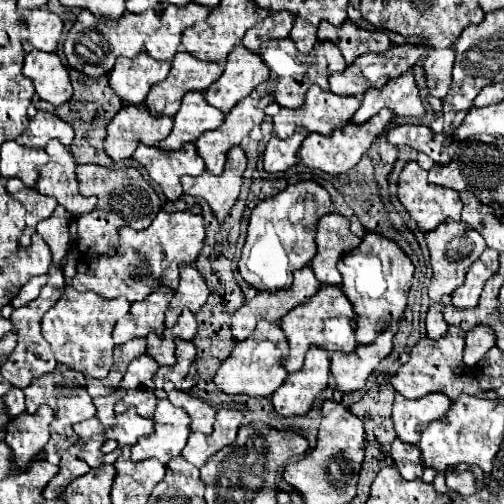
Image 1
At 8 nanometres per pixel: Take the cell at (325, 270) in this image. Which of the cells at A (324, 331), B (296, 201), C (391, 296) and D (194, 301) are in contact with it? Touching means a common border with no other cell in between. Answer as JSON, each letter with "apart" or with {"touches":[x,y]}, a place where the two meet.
{"A":{"touches":[330,285]},"B":{"touches":[315,236]},"C":{"touches":[343,256]},"D":"apart"}

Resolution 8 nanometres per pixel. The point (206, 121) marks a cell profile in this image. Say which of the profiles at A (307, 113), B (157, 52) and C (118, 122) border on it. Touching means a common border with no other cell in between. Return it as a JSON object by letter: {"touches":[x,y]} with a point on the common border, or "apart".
{"A":"apart","B":"apart","C":{"touches":[168,134]}}

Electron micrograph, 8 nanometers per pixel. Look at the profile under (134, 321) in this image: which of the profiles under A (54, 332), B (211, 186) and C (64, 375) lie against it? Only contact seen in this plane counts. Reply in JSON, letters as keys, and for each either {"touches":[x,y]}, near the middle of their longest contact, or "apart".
{"A":{"touches":[115,325]},"B":"apart","C":"apart"}

